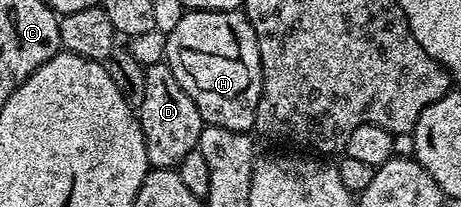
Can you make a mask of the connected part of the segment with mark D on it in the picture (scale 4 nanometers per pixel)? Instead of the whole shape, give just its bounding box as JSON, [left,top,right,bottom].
[138,61,206,167]

